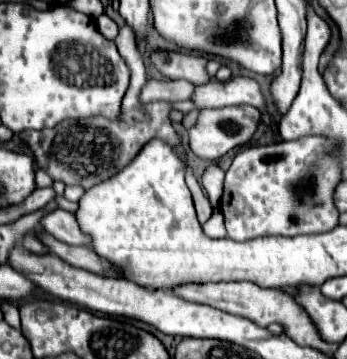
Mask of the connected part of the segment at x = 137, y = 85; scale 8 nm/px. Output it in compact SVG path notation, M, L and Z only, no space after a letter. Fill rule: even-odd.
M124 33L124 37L116 37L116 47L120 51L120 55L126 59L130 71L132 71L132 81L130 87L122 99L122 119L76 119L76 121L64 121L58 123L58 127L54 129L42 129L42 131L24 131L20 133L20 139L30 147L34 161L40 169L44 169L52 181L62 181L64 185L80 185L82 189L90 189L96 183L114 177L118 171L122 171L138 153L140 149L152 141L152 139L162 139L164 143L168 143L170 147L174 147L174 151L178 153L178 157L184 163L186 169L186 183L190 187L196 211L198 211L198 221L204 225L210 215L212 215L212 205L208 201L208 197L204 195L200 183L196 181L196 177L192 175L192 169L188 167L186 161L186 151L182 147L182 141L178 139L168 113L170 113L170 103L150 103L150 105L142 105L138 101L140 89L146 83L146 69L142 63L142 57L136 51L136 43L134 37L128 37L128 33Z

